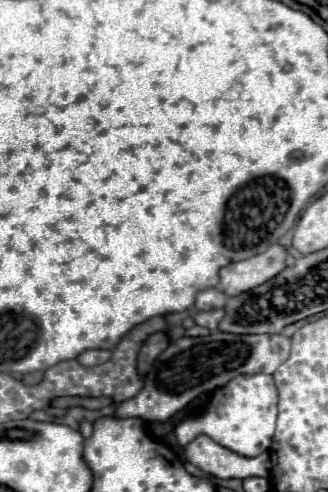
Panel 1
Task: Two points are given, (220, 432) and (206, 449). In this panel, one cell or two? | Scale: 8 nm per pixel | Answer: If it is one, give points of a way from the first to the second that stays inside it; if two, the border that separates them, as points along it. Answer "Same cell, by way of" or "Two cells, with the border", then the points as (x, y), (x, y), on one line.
Two cells, with the border (184, 448), (199, 435), (207, 435), (215, 443), (219, 443), (219, 445), (227, 447), (227, 449), (243, 455), (243, 457), (256, 457), (263, 453)

